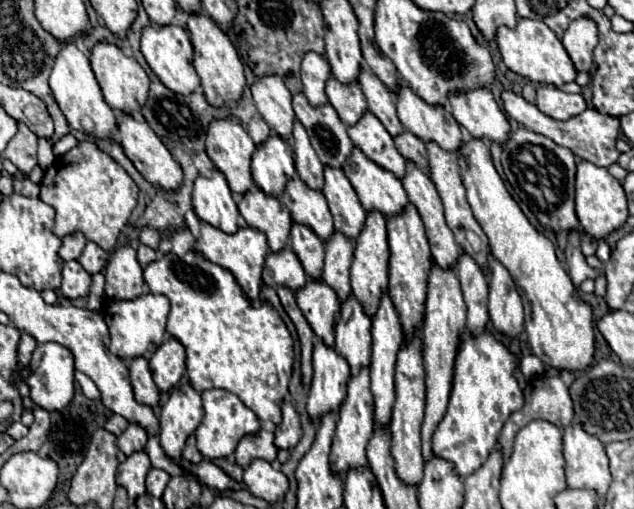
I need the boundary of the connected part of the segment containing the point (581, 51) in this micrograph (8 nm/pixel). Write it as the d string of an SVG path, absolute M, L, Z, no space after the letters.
M588 18L574 20L568 30L562 34L562 44L568 50L568 56L572 58L574 66L578 70L590 70L592 66L592 50L596 46L596 24Z

